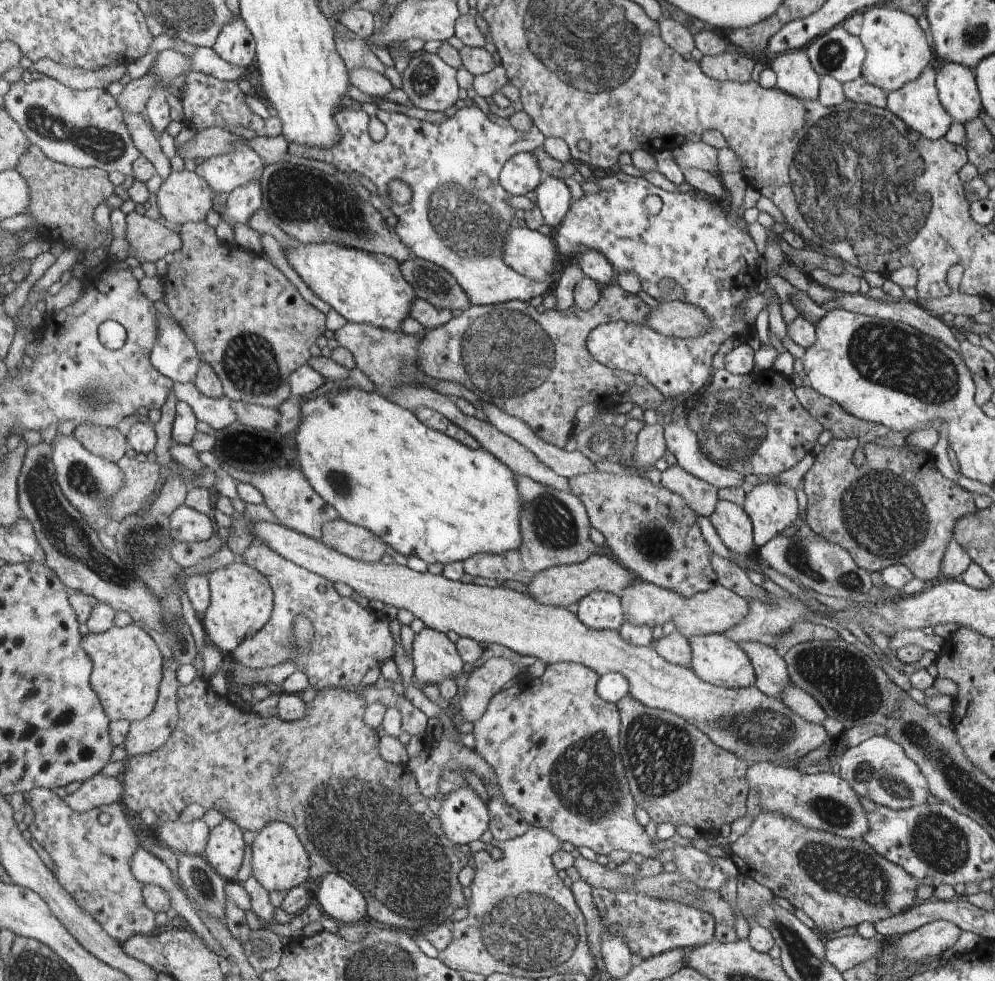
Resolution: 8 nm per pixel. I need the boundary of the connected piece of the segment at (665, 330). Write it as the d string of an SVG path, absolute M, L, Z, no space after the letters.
M682 301L660 302L647 318L652 330L676 339L694 338L710 332L713 320L697 305Z

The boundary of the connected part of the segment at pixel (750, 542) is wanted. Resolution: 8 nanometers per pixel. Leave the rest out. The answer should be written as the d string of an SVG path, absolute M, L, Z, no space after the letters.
M719 499L715 511L708 518L730 551L750 554L755 545L754 522L743 507Z

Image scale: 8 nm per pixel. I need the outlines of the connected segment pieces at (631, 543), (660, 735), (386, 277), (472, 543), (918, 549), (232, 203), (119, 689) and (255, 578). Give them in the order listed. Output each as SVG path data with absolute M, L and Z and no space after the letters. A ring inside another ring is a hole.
M626 470L620 474L590 471L570 477L569 483L571 491L587 505L592 526L602 532L605 543L614 556L635 574L637 580L648 581L685 597L708 591L718 584L718 577L710 560L710 548L696 526L697 514L681 496L664 488L662 484L654 485L649 478Z
M631 694L623 696L617 703L622 717L622 740L620 752L624 752L624 768L628 768L628 780L632 780L631 792L636 792L640 808L646 810L656 823L671 822L675 825L687 824L702 834L719 833L723 824L732 824L738 816L746 814L748 796L747 770L752 765L737 757L732 751L723 749L711 740L691 721L687 721L670 710L645 705Z
M292 239L291 246L283 249L290 266L306 286L347 322L402 331L401 322L409 316L411 304L417 296L410 282L404 278L399 261L382 253L369 253L336 242L302 244Z
M346 387L333 393L308 397L301 402L299 411L300 420L297 429L291 436L292 450L290 452L292 452L292 456L290 456L290 461L301 469L311 487L337 510L340 519L371 529L396 552L400 552L406 557L408 555L417 556L428 565L434 564L434 562L447 565L456 561L465 561L468 557L478 553L504 554L522 546L520 520L522 520L523 500L522 494L518 490L518 478L507 465L492 456L492 453L486 449L482 447L468 448L462 442L449 437L447 433L428 428L411 409L397 405L376 390L366 392L356 387Z
M850 437L847 439L832 439L823 446L823 450L818 455L813 455L811 469L804 475L805 493L807 496L807 512L805 514L806 522L811 529L823 536L826 541L836 543L842 548L845 548L853 561L863 569L866 569L869 573L881 572L881 569L888 565L903 564L908 567L915 577L925 580L928 584L935 582L941 578L940 567L941 560L946 552L947 546L950 541L953 540L953 530L957 520L966 515L972 515L977 511L976 505L974 505L974 496L971 492L962 489L959 485L955 484L950 479L946 479L941 475L940 471L936 468L933 455L928 451L920 450L918 447L913 447L907 444L907 447L881 447L874 443L861 444L857 438ZM862 446L865 453L865 463L857 468L852 462L852 456L854 451Z
M252 179L250 183L236 187L229 192L226 214L221 220L234 228L235 224L247 224L254 212L262 207L262 189L260 179Z
M132 623L124 627L112 625L101 633L88 633L83 638L84 650L94 661L91 686L94 688L104 712L112 720L145 719L159 702L160 683L164 678L164 648L156 643L156 636L144 624Z
M236 559L229 565L217 568L208 576L211 604L202 614L203 630L220 650L231 653L244 639L262 630L271 618L272 587L267 576L259 569Z

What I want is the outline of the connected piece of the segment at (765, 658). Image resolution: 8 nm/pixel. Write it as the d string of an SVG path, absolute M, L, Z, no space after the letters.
M737 642L749 656L755 667L755 685L768 696L781 700L787 684L792 683L787 671L787 663L781 652L761 642Z

